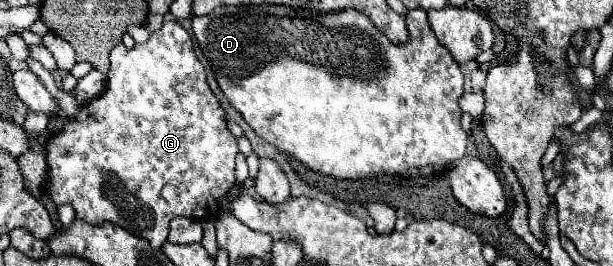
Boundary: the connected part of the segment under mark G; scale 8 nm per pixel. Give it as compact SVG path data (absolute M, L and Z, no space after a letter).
M164 20L162 28L152 32L148 42L136 44L134 48L126 48L124 44L118 44L110 52L110 70L107 74L105 91L97 98L91 100L80 108L76 120L72 119L60 134L52 136L46 144L46 164L48 164L48 194L56 204L72 204L76 210L76 216L80 220L86 220L90 224L102 224L104 220L122 226L124 230L146 238L152 248L162 250L164 242L168 240L168 224L172 218L186 216L186 218L213 219L219 213L220 198L236 184L234 178L234 158L238 154L238 142L234 134L228 130L228 118L224 108L220 106L220 100L214 96L206 82L204 66L196 58L190 34L176 22L176 20Z

